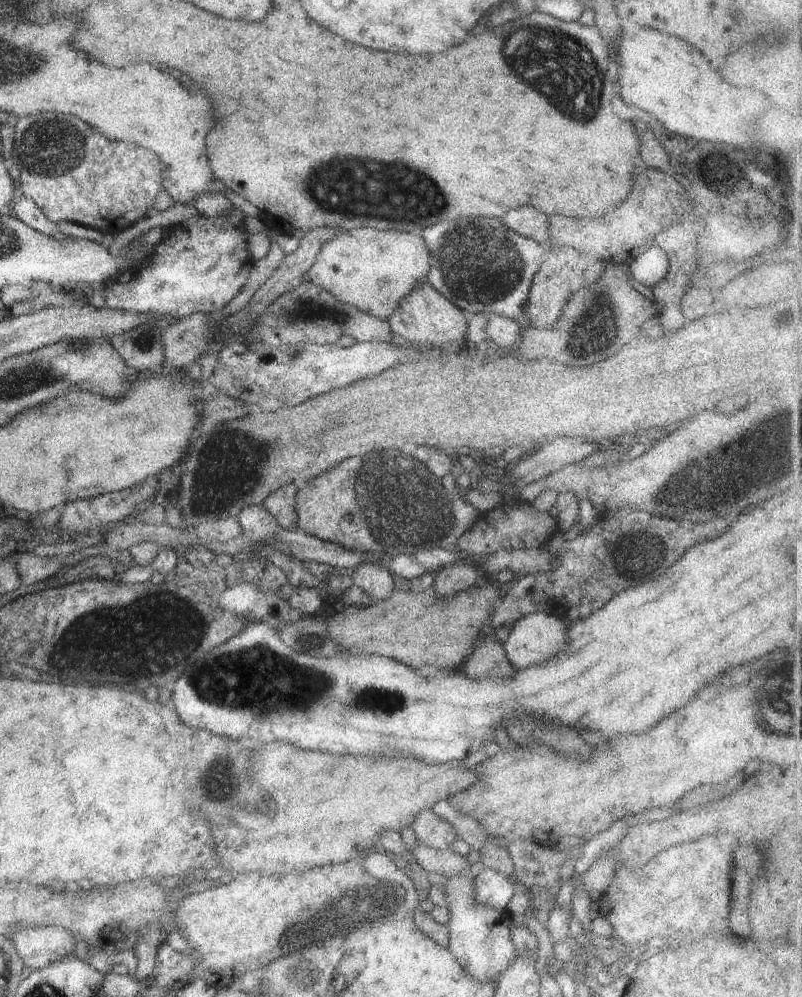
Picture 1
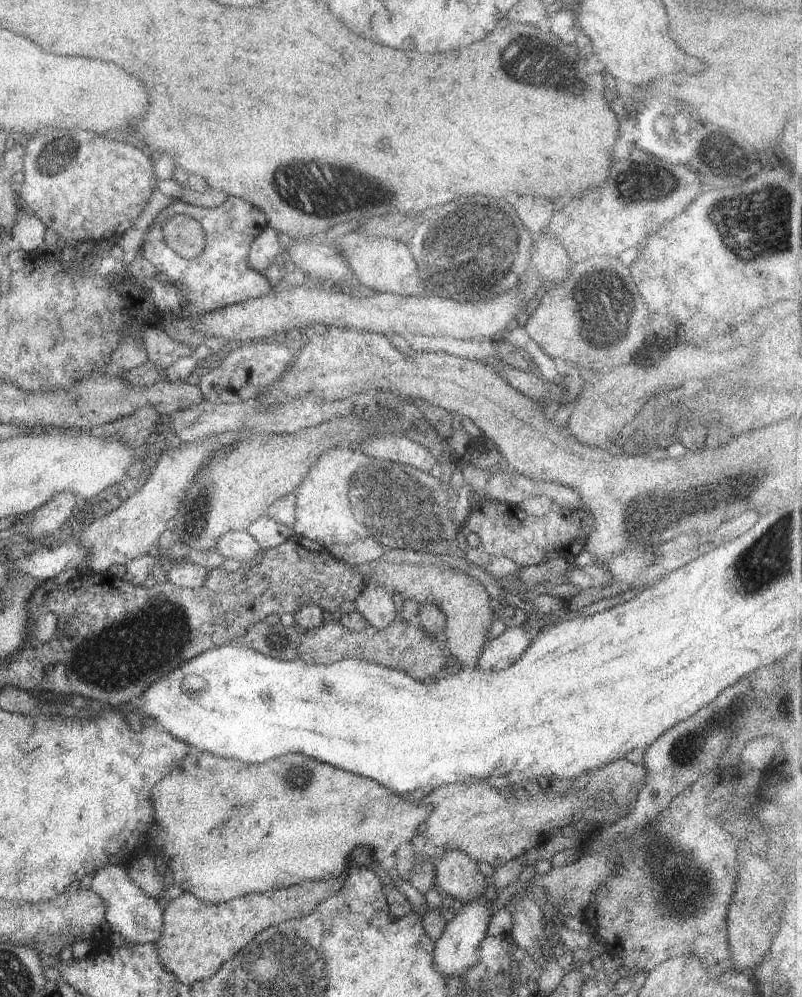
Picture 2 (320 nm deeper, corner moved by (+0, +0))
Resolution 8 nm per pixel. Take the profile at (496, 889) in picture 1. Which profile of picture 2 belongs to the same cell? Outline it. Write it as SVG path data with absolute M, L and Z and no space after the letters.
M482 898L470 900L457 911L455 918L447 922L444 933L435 942L434 968L448 979L448 976L462 977L462 974L478 962L478 944L487 938L490 920L496 908L484 904Z

